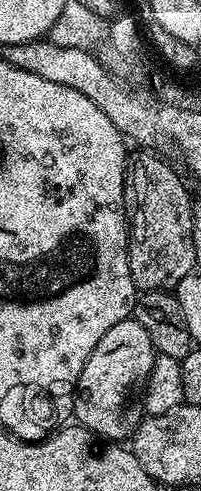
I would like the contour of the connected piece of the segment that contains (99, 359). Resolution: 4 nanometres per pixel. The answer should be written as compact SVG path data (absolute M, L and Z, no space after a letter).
M134 318L120 321L120 325L112 325L112 329L100 337L100 345L92 349L92 357L88 357L84 373L80 373L78 390L74 393L73 418L96 437L106 441L121 440L122 422L126 419L130 398L134 390L137 387L139 390L150 376L155 354L152 337L148 337L144 325Z

